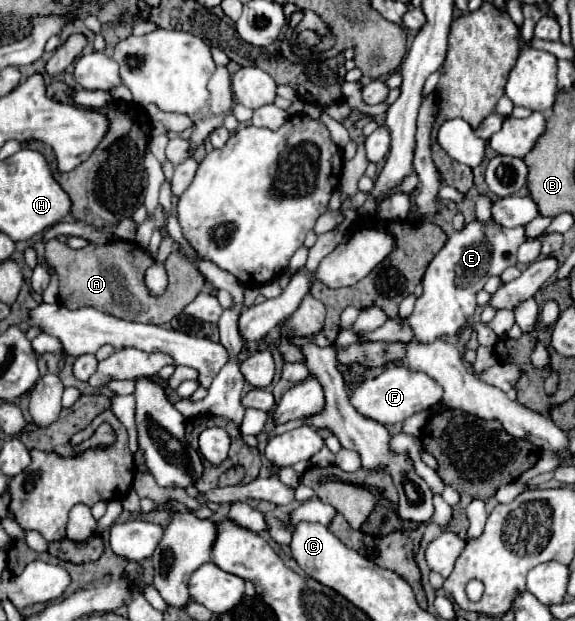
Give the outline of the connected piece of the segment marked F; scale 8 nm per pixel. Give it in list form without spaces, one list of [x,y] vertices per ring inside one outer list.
[[[397,364],[387,366],[377,378],[365,380],[355,392],[351,392],[353,408],[371,420],[377,420],[379,424],[403,422],[405,418],[417,412],[437,406],[441,398],[443,398],[443,388],[431,376],[427,376],[425,372],[409,370],[407,366],[397,366]]]

